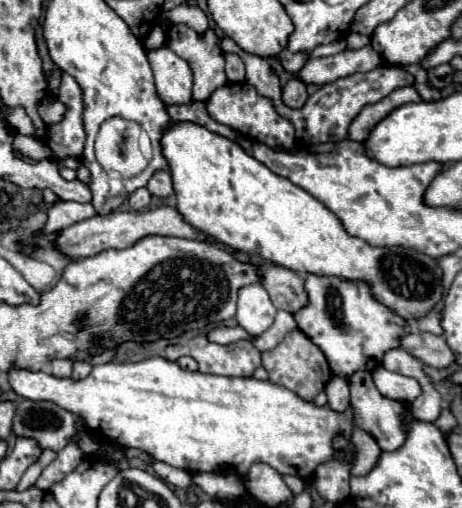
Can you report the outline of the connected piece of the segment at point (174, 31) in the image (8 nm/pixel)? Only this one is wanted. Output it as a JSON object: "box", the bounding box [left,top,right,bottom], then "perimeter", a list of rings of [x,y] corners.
{"box":[166,25,228,101],"perimeter":[[[170,25],[166,29],[166,47],[172,49],[178,57],[182,57],[190,65],[194,73],[194,89],[192,89],[194,101],[206,101],[210,93],[214,93],[214,89],[228,83],[224,75],[224,53],[220,49],[220,37],[212,29],[206,29],[206,33],[200,35],[188,25]]]}

